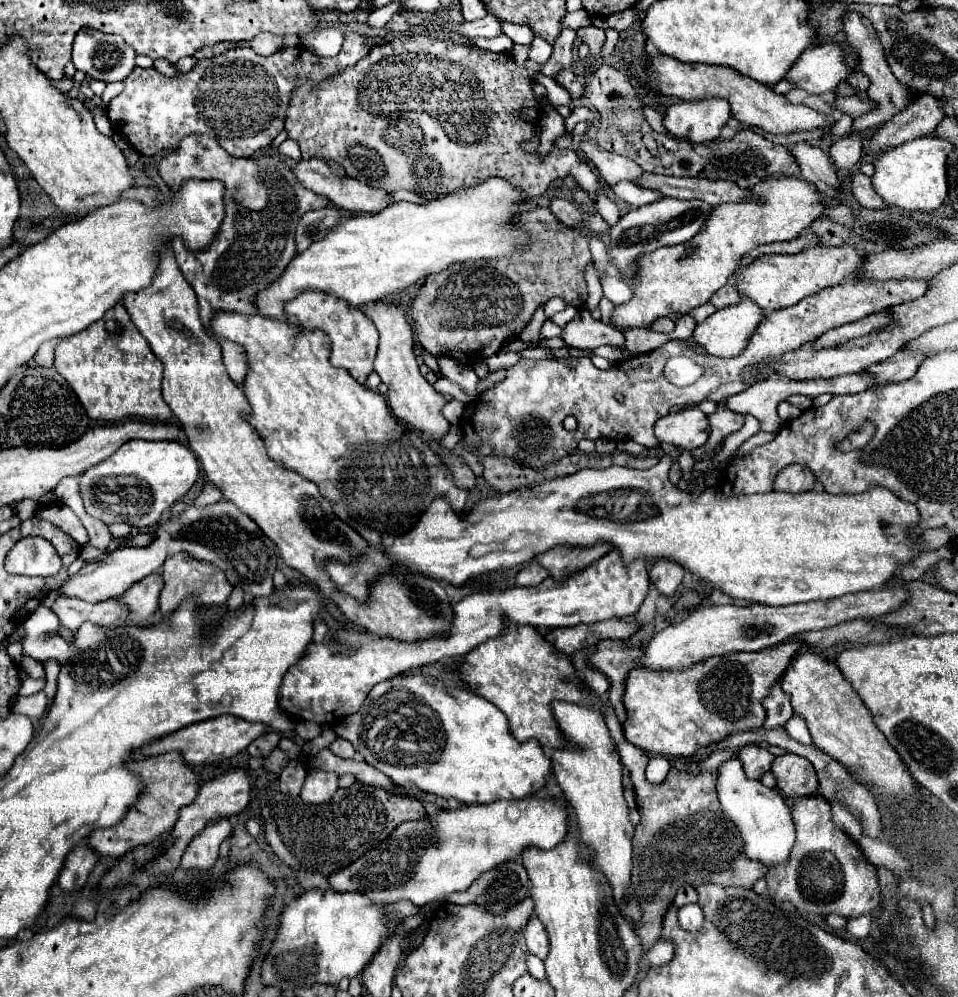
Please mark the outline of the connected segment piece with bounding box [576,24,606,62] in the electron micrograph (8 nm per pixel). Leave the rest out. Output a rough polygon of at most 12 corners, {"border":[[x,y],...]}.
{"border":[[590,24],[576,34],[590,48],[586,62],[600,56],[606,40],[604,30]]}

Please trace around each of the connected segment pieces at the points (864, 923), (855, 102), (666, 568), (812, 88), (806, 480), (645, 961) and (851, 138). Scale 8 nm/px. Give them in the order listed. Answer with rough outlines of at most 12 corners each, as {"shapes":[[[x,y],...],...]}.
{"shapes":[[[872,916],[848,920],[854,938],[866,938],[872,928]],[[858,96],[836,98],[832,102],[852,118],[872,110],[868,102]],[[658,560],[652,584],[666,598],[674,596],[684,576],[682,566]],[[844,48],[806,50],[786,80],[808,94],[834,92],[850,78]],[[786,466],[774,480],[774,490],[806,492],[814,472],[806,466]],[[658,940],[640,960],[640,972],[648,966],[670,962],[674,946]],[[858,134],[838,138],[830,146],[832,166],[840,182],[862,156]]]}

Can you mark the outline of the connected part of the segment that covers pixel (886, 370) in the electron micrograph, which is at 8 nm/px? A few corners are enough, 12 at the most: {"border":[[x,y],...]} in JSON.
{"border":[[900,350],[872,364],[876,384],[902,382],[916,374],[924,352]]}

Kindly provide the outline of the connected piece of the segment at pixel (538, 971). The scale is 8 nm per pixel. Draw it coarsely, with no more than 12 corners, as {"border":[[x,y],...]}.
{"border":[[526,954],[528,972],[536,978],[544,978],[544,962],[534,954]]}

